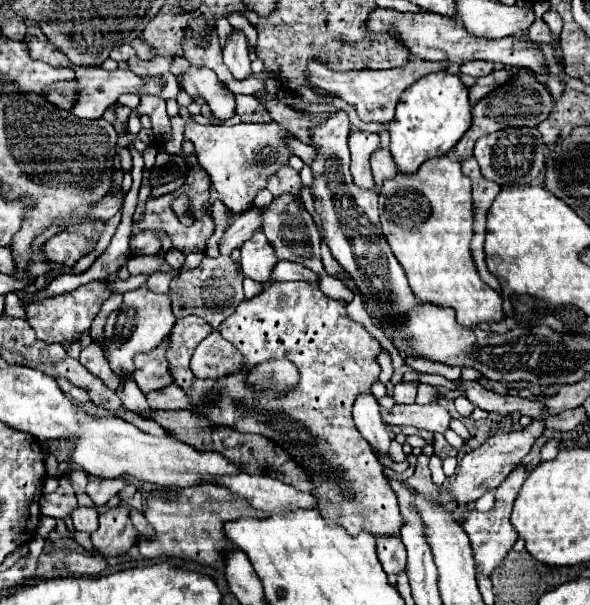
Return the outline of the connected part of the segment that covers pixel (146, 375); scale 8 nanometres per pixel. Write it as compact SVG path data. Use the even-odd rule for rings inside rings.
M166 338L152 352L134 356L134 372L128 378L134 380L144 394L166 388L174 382L174 378L170 374L170 364L166 360L168 346L170 346L170 340Z

